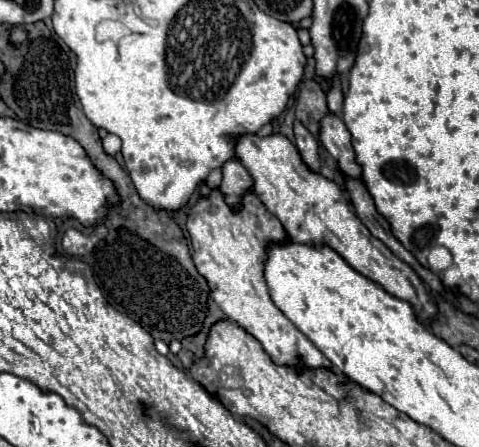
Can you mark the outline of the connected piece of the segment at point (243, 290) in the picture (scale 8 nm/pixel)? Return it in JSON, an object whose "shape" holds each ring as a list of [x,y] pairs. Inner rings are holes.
{"shape":[[[211,190],[209,198],[199,198],[187,214],[187,232],[191,238],[191,246],[195,250],[193,262],[199,274],[211,286],[211,298],[219,304],[223,314],[253,334],[265,352],[273,358],[275,364],[291,364],[297,366],[303,360],[305,366],[331,368],[331,362],[315,348],[315,344],[299,332],[291,320],[273,304],[267,284],[263,278],[263,260],[265,246],[269,240],[283,242],[285,230],[253,192],[245,192],[241,198],[241,208],[233,210],[225,202],[225,194],[221,190]]]}

